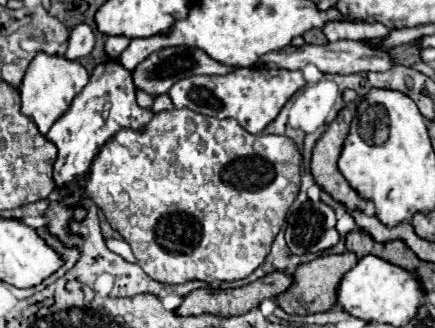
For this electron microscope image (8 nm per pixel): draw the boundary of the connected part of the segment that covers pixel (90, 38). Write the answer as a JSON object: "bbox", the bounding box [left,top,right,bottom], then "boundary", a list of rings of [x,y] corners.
{"bbox":[66,22,94,60],"boundary":[[[80,22],[72,32],[70,32],[70,40],[68,40],[68,50],[66,50],[66,58],[68,60],[78,60],[82,56],[88,56],[94,48],[94,34],[92,28],[84,22]]]}

